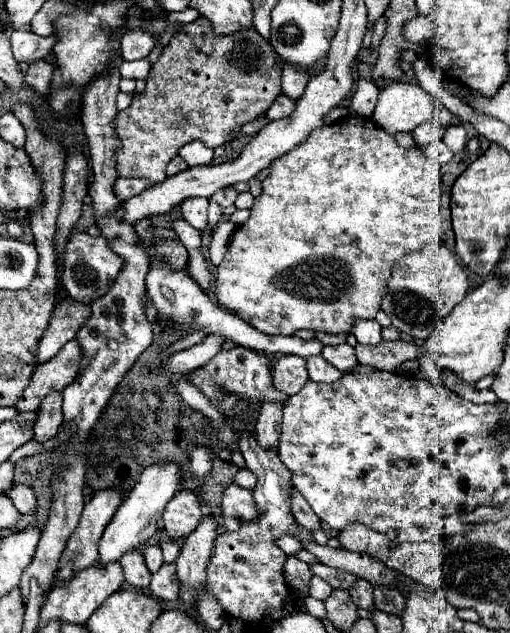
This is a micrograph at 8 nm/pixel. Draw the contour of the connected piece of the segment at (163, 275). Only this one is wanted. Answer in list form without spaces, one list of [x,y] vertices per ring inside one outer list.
[[[151,260],[149,272],[145,278],[145,286],[147,286],[147,292],[153,300],[153,304],[157,304],[157,308],[161,310],[161,318],[169,318],[171,322],[185,326],[187,330],[203,328],[209,334],[221,334],[227,340],[231,340],[243,348],[251,348],[255,352],[261,352],[261,354],[279,354],[281,352],[281,354],[297,354],[297,356],[309,358],[309,356],[319,354],[323,350],[323,344],[317,338],[301,340],[297,336],[265,336],[263,332],[257,332],[253,326],[247,326],[241,318],[231,316],[231,312],[225,312],[223,308],[213,304],[205,296],[205,292],[199,288],[199,284],[191,278],[187,268],[173,270],[167,262]]]

